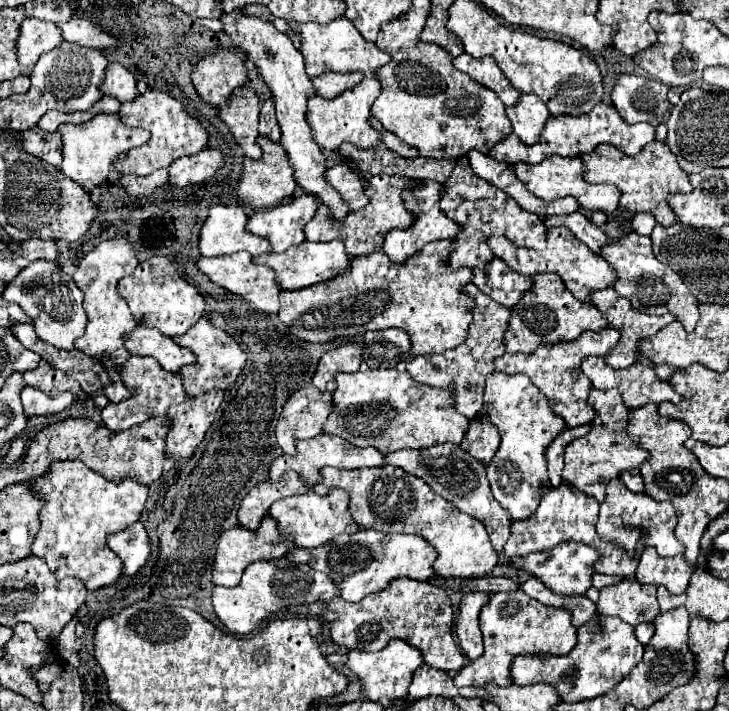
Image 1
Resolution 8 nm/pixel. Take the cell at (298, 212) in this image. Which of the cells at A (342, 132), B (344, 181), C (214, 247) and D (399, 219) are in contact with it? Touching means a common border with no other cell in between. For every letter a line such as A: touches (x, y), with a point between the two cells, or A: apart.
A: apart
B: apart
C: touches (256, 234)
D: touches (307, 223)

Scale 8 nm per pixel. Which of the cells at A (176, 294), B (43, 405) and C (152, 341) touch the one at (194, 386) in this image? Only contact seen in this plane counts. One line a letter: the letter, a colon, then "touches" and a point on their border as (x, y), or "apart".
A: touches (189, 327)
B: apart
C: touches (188, 349)

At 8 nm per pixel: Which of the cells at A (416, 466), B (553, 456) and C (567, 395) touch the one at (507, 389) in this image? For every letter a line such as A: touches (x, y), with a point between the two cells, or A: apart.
A: touches (494, 496)
B: touches (545, 457)
C: touches (538, 389)

